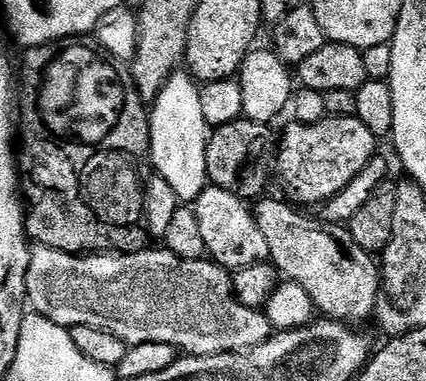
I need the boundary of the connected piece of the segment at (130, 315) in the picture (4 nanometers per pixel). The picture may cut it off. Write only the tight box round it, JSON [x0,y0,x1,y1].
[26,244,272,356]

